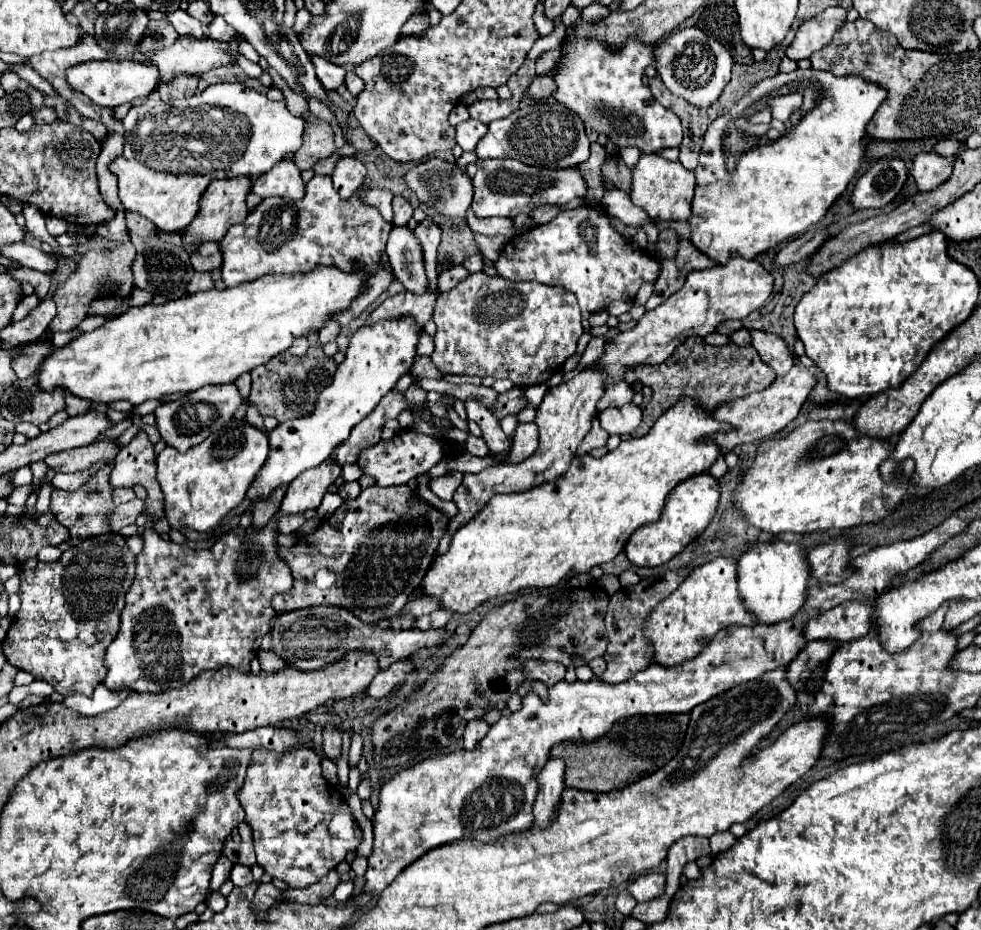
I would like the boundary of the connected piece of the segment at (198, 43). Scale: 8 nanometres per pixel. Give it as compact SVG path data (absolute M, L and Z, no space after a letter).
M238 34L238 38L234 38L230 42L220 42L220 40L214 40L214 38L208 38L208 36L206 38L180 36L174 46L146 54L144 62L158 66L160 82L168 82L176 74L204 74L204 72L208 72L212 68L220 68L220 66L232 64L234 62L234 54L238 52L240 42L244 42L244 36L240 36L240 34Z

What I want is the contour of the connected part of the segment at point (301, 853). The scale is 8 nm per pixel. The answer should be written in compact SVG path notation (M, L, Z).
M310 748L292 750L292 754L254 750L238 798L254 832L258 864L290 888L306 888L318 882L362 842L362 828L350 806L338 788L322 778L320 756Z

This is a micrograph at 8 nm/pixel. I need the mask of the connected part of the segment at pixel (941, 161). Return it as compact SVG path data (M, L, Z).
M922 152L914 158L910 174L916 180L918 190L934 190L952 174L952 160L938 152Z

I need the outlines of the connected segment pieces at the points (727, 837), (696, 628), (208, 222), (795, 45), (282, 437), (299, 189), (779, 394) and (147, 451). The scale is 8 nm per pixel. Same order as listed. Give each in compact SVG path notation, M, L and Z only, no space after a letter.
M716 832L716 834L710 836L710 844L712 844L712 852L714 854L728 850L734 842L736 842L736 838L730 832Z
M718 556L712 562L698 566L674 594L670 594L652 610L646 622L648 626L644 628L644 636L654 646L652 662L674 666L678 662L690 660L716 636L718 630L730 624L752 624L752 614L748 614L740 602L736 566L738 560L726 556Z
M230 178L230 180L216 180L208 186L208 190L200 198L200 214L182 230L184 246L200 246L210 240L220 240L228 232L232 224L244 222L248 214L246 194L250 192L250 178Z
M842 6L824 10L822 14L814 16L812 20L804 22L798 28L792 44L786 48L786 56L792 60L810 58L816 50L820 50L828 42L832 42L832 36L844 24L846 24L846 10Z
M392 318L388 322L376 322L362 326L350 340L346 360L338 366L334 382L326 386L316 402L316 408L298 420L278 424L270 432L270 454L256 480L252 482L246 498L266 498L274 488L290 484L300 472L322 464L332 448L350 436L350 430L364 420L376 404L394 388L394 384L412 368L416 358L416 342L424 330L412 322L412 318Z
M284 158L270 172L254 180L252 192L258 194L260 198L284 196L298 200L304 196L304 182L300 178L300 170L296 170L296 164L290 158Z
M794 364L792 370L784 378L774 380L766 390L756 392L752 396L744 396L744 398L736 398L736 400L720 404L714 410L714 416L722 422L728 422L728 424L736 426L736 430L734 432L724 432L724 434L712 434L710 438L718 442L718 446L724 454L730 452L738 444L764 440L764 438L784 430L798 416L802 404L806 402L806 398L810 396L814 386L816 386L816 378L808 372L808 368L804 368L800 364Z
M138 432L134 440L124 446L116 460L110 474L110 483L116 487L134 487L134 484L142 484L148 492L148 498L144 500L146 510L144 514L158 522L164 518L164 506L162 506L162 492L156 482L156 452L154 444L146 436L146 432Z

